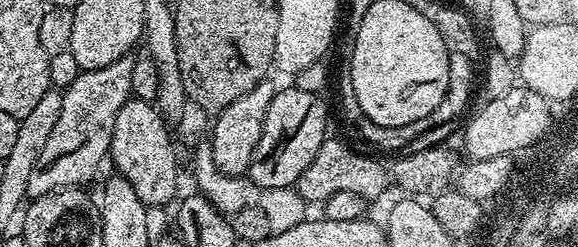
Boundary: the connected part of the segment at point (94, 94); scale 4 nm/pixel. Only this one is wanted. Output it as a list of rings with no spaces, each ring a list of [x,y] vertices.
[[[133,56],[121,57],[116,63],[108,63],[108,67],[79,72],[78,78],[65,86],[60,119],[56,119],[48,143],[44,143],[44,151],[40,151],[40,159],[36,159],[32,175],[28,175],[27,198],[42,197],[56,189],[85,186],[85,181],[101,167],[102,160],[107,160],[120,107],[132,97],[134,62]]]

